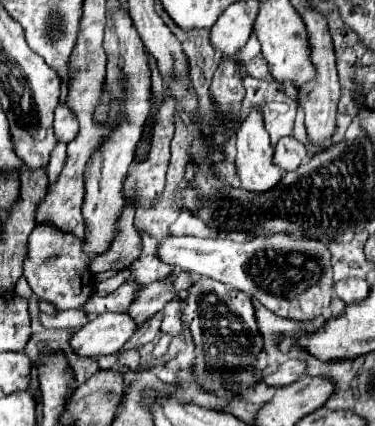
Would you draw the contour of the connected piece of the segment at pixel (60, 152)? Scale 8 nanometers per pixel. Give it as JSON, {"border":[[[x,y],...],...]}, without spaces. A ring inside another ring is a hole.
{"border":[[[59,143],[59,145],[55,147],[55,151],[51,152],[51,161],[49,161],[49,165],[47,165],[49,185],[53,185],[59,177],[61,169],[63,169],[63,165],[65,165],[65,159],[67,159],[65,155],[67,155],[67,151],[65,151],[65,145],[63,145],[63,143]]]}

